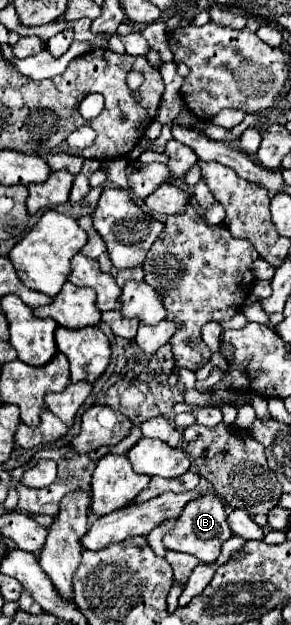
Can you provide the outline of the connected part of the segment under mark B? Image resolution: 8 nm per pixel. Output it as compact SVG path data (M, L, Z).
M208 489L208 491L202 493L202 497L190 501L190 503L182 509L182 513L180 513L176 525L164 535L162 543L164 543L164 547L170 549L170 551L190 553L190 555L194 555L196 559L200 559L200 561L204 561L204 563L214 563L214 559L220 555L220 545L222 545L222 541L228 539L228 537L232 537L232 533L230 533L230 527L228 527L228 523L226 523L226 507L224 507L224 503Z

